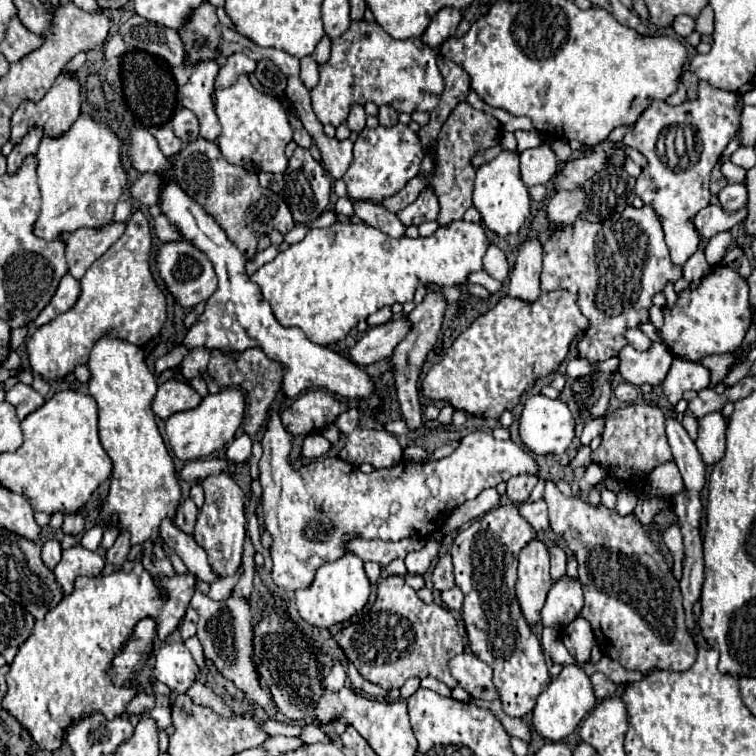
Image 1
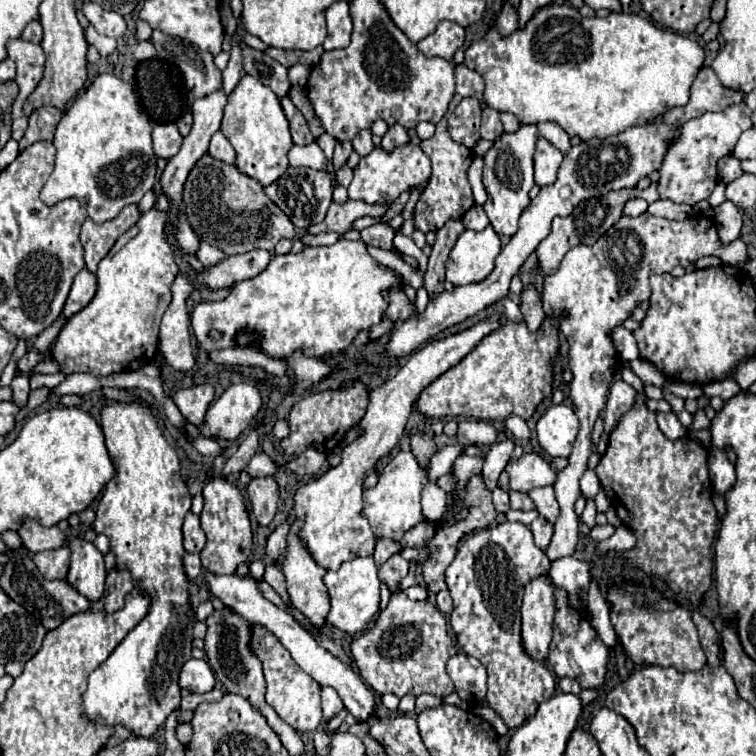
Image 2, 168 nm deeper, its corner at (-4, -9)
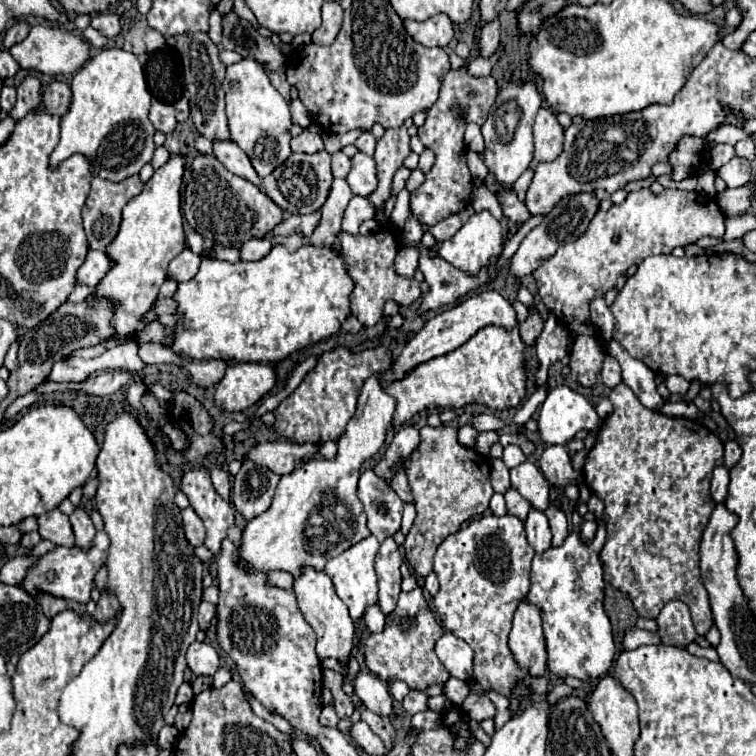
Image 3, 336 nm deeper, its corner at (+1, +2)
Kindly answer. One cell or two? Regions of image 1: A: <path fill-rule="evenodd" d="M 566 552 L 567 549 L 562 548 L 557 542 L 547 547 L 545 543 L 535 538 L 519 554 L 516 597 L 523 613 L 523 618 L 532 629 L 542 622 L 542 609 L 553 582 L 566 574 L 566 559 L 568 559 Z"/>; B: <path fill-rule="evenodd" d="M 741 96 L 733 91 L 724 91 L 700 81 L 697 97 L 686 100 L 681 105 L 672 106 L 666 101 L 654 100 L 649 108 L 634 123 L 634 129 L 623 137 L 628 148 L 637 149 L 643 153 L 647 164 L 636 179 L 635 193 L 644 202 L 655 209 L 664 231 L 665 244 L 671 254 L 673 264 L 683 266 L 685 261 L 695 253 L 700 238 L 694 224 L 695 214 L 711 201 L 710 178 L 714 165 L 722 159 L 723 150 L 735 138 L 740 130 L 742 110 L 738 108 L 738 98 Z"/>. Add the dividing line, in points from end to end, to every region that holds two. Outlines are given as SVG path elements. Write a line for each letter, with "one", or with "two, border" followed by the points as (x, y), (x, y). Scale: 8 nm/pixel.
A: two, border (548, 547), (549, 574), (553, 581)
B: one

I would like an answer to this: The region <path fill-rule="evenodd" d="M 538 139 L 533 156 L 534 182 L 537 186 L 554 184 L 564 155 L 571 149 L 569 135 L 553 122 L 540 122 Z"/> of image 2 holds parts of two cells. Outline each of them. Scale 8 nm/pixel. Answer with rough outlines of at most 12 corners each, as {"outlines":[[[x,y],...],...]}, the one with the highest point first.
{"outlines":[[[540,122],[538,139],[549,141],[564,155],[571,149],[569,135],[553,122]],[[544,138],[533,156],[535,184],[554,184],[564,154]]]}

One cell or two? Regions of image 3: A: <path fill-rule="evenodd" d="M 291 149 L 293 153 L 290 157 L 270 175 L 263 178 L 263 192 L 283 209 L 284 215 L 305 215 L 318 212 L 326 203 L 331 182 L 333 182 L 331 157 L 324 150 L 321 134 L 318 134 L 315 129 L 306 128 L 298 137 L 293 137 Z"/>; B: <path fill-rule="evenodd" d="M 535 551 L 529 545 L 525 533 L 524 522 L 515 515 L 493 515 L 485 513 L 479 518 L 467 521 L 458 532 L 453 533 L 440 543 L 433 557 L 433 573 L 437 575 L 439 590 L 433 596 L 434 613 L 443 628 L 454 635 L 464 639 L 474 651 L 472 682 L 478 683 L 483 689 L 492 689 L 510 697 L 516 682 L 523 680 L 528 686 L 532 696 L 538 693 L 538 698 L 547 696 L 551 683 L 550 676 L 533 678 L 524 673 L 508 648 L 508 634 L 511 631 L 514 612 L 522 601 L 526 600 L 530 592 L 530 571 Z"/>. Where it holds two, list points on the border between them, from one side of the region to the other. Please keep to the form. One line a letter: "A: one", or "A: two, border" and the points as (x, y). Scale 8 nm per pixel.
A: two, border (323, 150), (311, 153), (293, 152)
B: one

